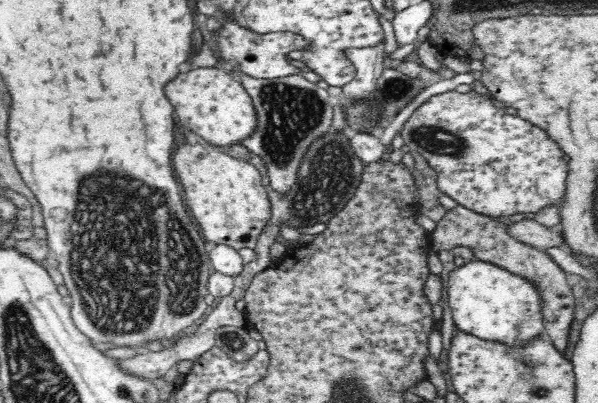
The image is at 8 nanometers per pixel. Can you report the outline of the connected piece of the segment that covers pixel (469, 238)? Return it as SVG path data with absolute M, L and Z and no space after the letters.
M459 204L445 211L436 224L437 228L429 234L432 251L469 247L474 253L474 259L488 261L531 280L537 286L544 303L541 314L545 322L545 333L557 350L561 353L566 350L568 333L574 317L575 296L573 296L571 286L565 280L566 272L544 250L515 240L508 233L508 225L505 223Z

